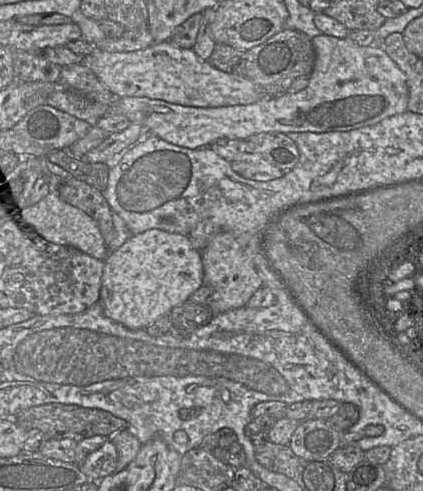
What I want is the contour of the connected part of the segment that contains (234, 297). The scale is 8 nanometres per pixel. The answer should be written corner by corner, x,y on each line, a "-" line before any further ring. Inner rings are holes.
220,232
210,239
201,251
201,255
203,284
211,289
209,308
213,316
246,306
253,294
261,287
261,278
236,239
228,232

